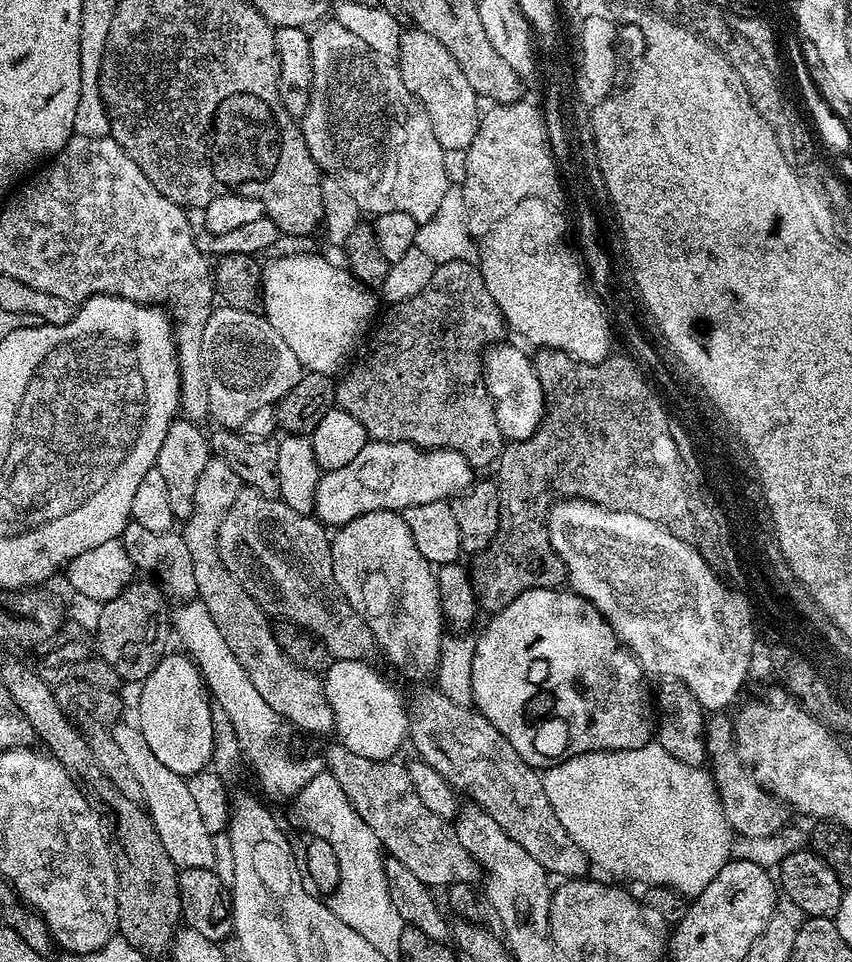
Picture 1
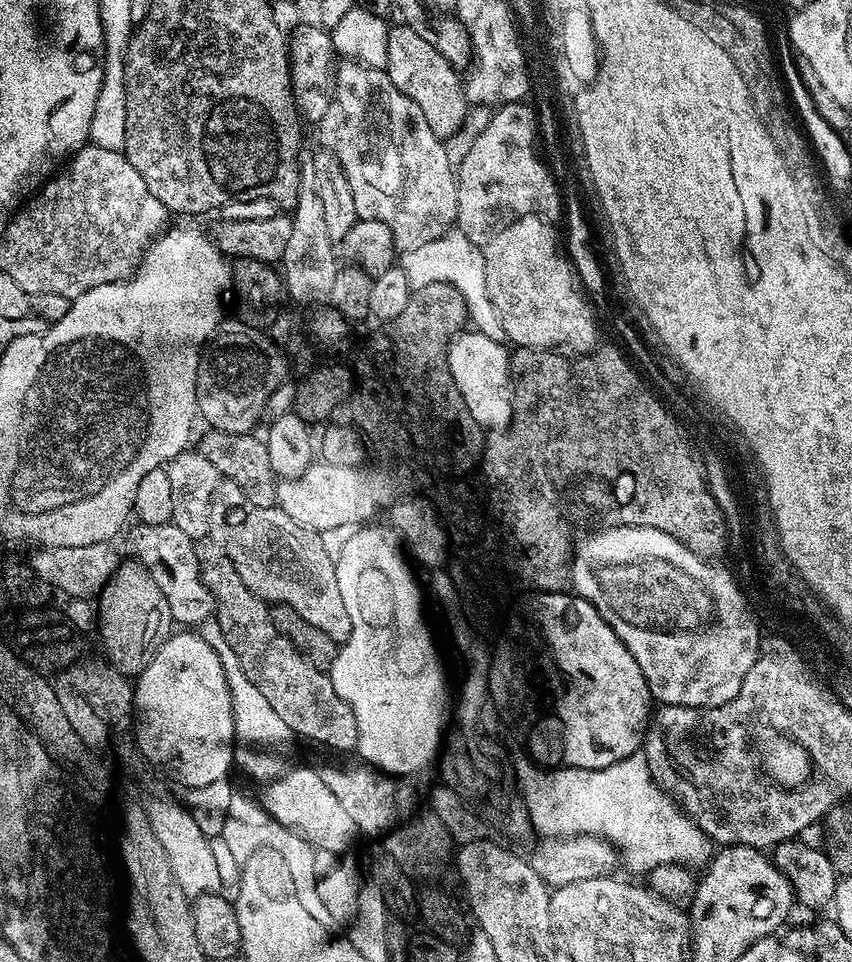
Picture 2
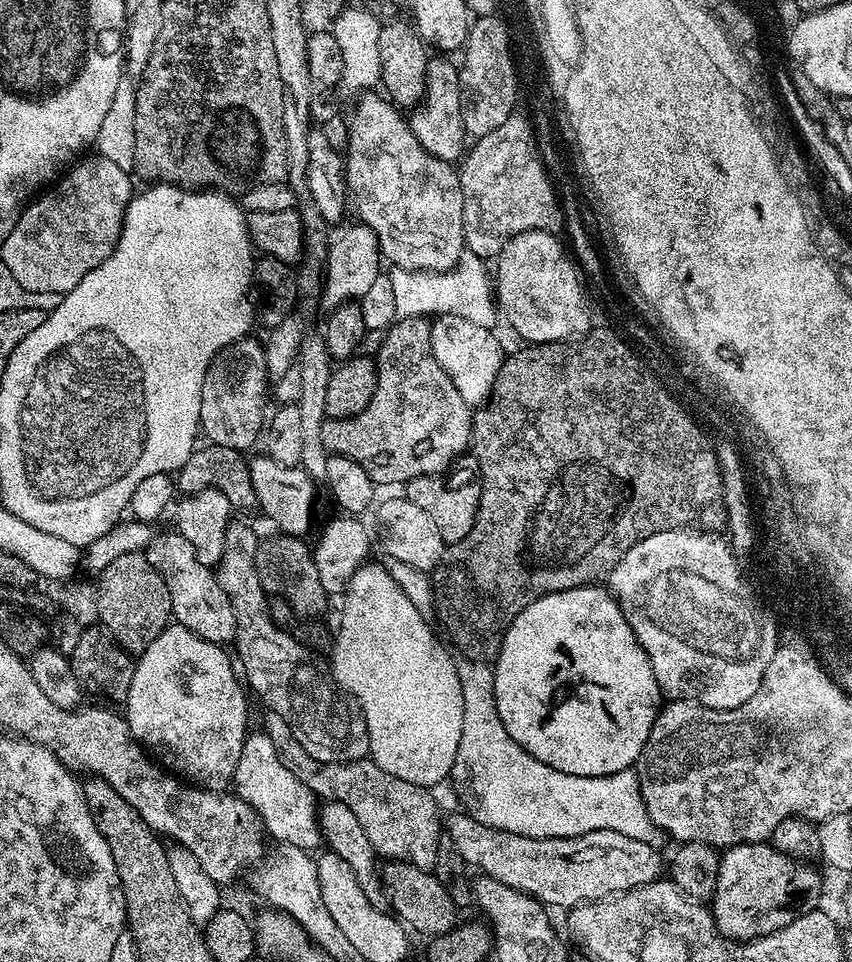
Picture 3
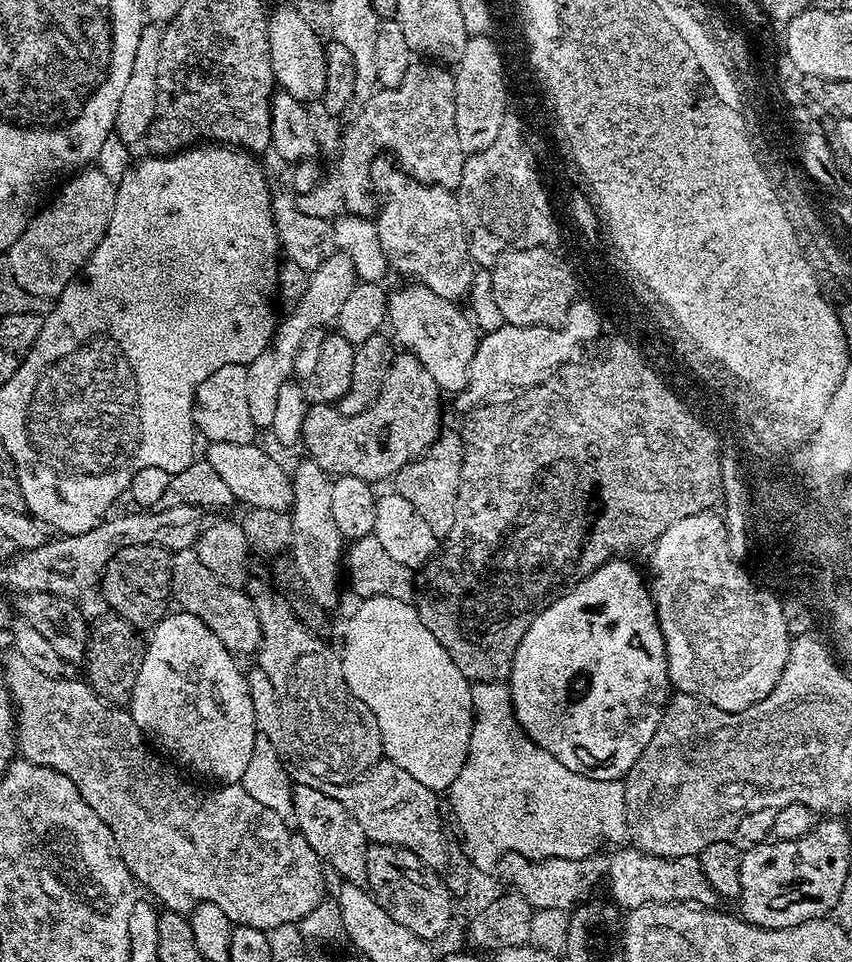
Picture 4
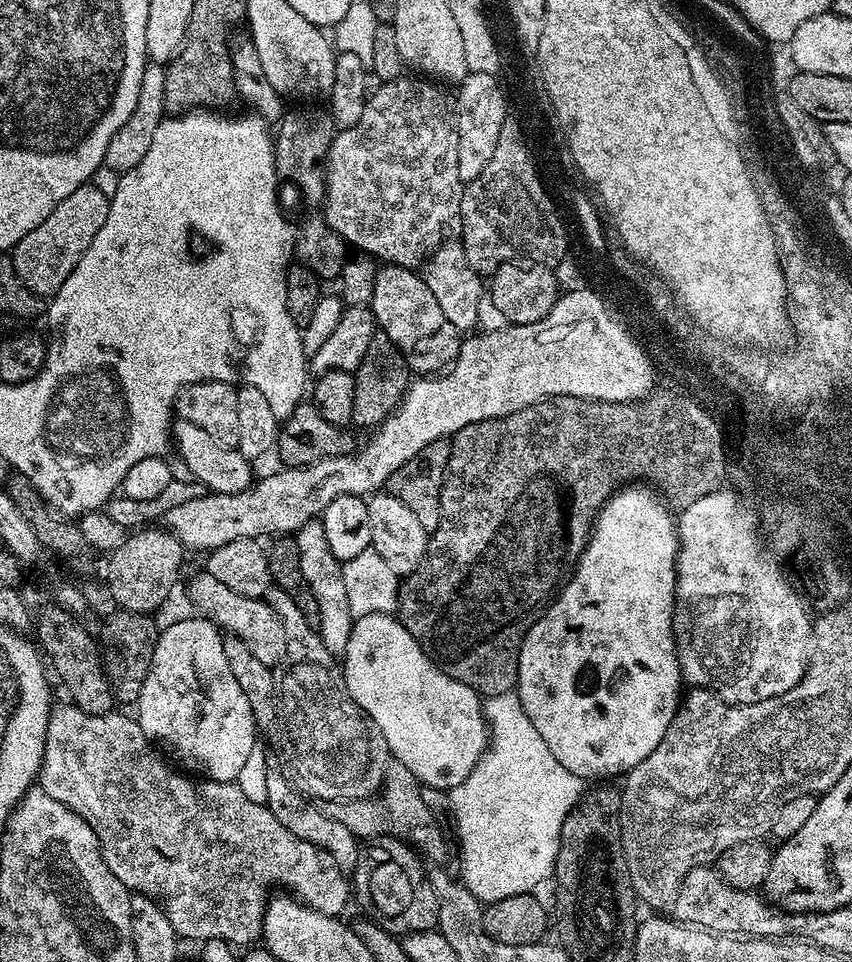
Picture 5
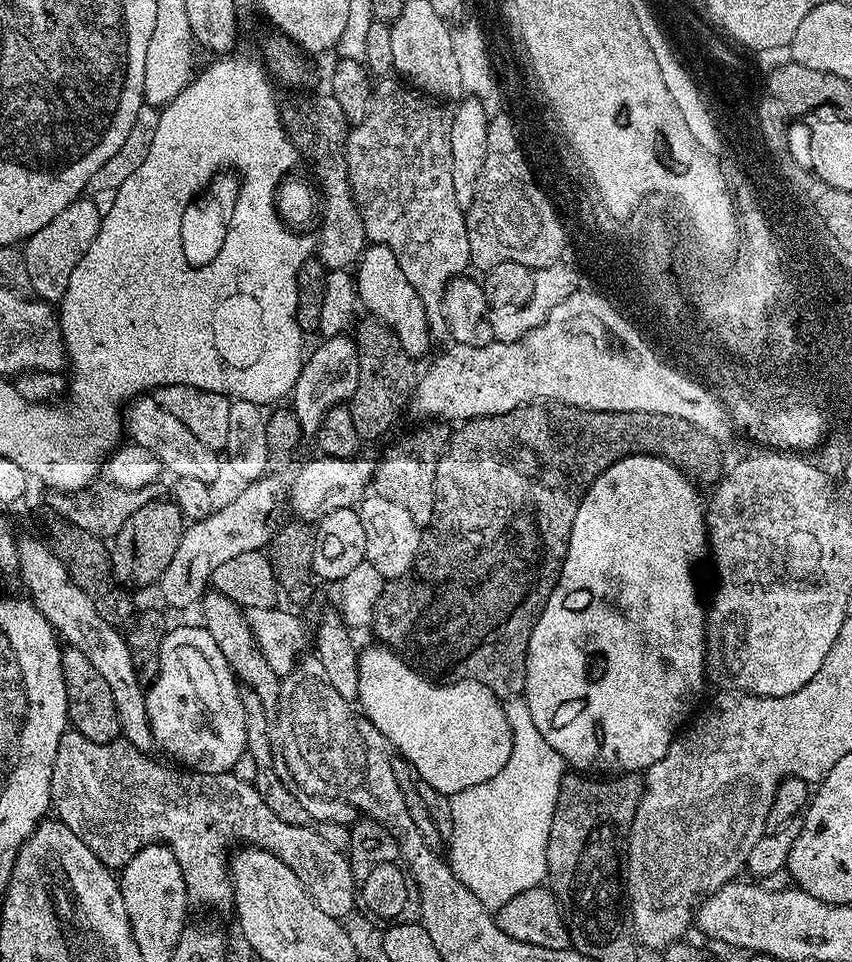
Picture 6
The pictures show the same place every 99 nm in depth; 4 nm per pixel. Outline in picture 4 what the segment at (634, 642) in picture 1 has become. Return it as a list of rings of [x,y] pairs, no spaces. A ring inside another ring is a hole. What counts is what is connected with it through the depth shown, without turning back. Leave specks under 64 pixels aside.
[[[709,510],[674,522],[651,545],[650,551],[652,551],[652,557],[649,558],[648,564],[664,579],[664,608],[662,604],[662,611],[659,613],[658,619],[660,630],[664,635],[664,646],[666,648],[666,658],[668,659],[669,685],[676,692],[685,692],[691,696],[698,696],[704,703],[718,706],[718,710],[741,712],[750,706],[754,706],[754,702],[762,702],[762,698],[766,698],[766,694],[770,694],[770,690],[774,690],[774,686],[778,682],[778,678],[788,661],[788,651],[790,650],[791,642],[788,634],[787,620],[783,614],[783,606],[779,595],[775,591],[771,590],[771,592],[767,592],[766,589],[759,588],[740,569],[737,557],[728,548],[728,532],[725,517],[720,514],[715,516],[716,514],[715,511]]]

